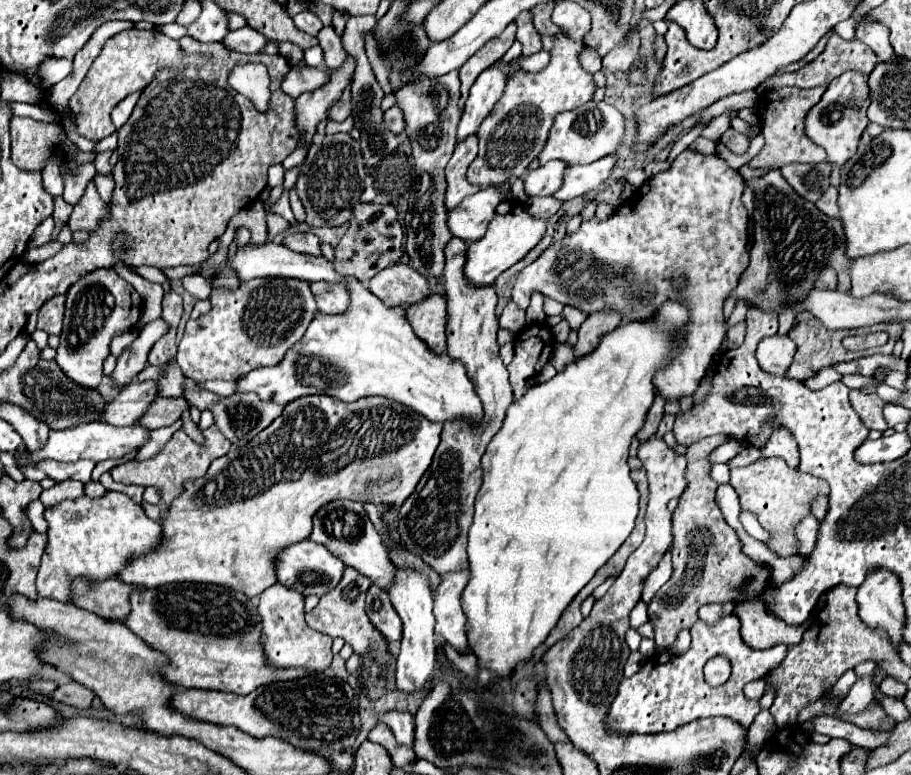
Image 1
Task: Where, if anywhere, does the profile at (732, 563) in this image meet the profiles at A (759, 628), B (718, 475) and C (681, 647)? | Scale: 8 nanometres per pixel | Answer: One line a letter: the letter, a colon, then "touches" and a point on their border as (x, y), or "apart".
A: touches (751, 597)
B: touches (711, 477)
C: touches (677, 637)

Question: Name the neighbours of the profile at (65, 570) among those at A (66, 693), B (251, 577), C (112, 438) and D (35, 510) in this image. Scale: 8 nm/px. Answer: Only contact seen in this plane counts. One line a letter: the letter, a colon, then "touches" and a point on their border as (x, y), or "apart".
A: apart
B: touches (148, 553)
C: apart
D: touches (46, 520)

